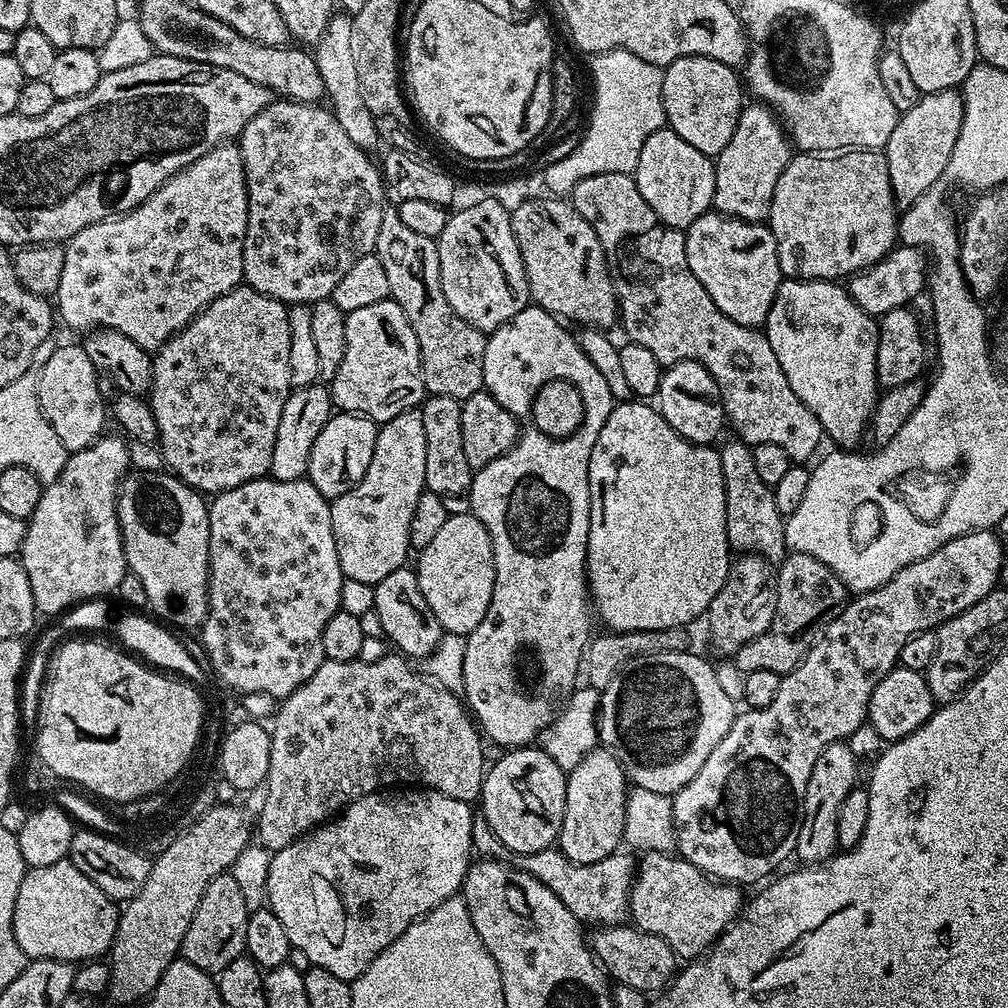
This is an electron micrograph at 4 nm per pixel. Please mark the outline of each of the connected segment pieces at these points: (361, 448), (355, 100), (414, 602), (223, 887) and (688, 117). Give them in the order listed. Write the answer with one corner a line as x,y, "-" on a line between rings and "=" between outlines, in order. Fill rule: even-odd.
337,411
318,430
308,458
307,479
325,498
335,498
346,494
361,480
374,456
374,442
378,425
365,416
355,416
353,412
=
338,12
331,15
327,26
316,40
312,53
315,65
322,77
322,82
327,100
329,99
330,111
339,126
363,152
372,154
380,140
376,128
376,117
366,109
366,102
362,99
361,90
358,87
358,72
355,69
354,54
351,53
350,26
351,17
345,13
=
405,566
386,574
386,578
375,584
373,592
376,592
372,596
373,602
376,603
376,620
380,623
385,638
396,647
393,649
408,658
427,657
440,641
442,629
430,606
426,606
426,598
422,598
415,571
=
231,874
213,876
198,902
198,910
194,910
194,918
190,918
190,926
180,943
179,955
203,972
219,974
227,964
245,955
249,911
246,898
242,898
242,890
=
683,56
667,65
663,74
662,102
667,127
673,128
678,138
690,142
694,150
702,150
702,154
713,158
719,156
734,135
740,109
746,104
746,92
737,69
714,58

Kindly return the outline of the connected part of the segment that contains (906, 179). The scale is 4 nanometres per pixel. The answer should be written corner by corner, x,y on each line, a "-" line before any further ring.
955,88
925,92
910,110
899,113
894,134
890,134
882,151
890,170
892,197
901,209
909,208
930,186
941,183
950,154
954,154
954,142
958,142
962,130
966,100
960,94

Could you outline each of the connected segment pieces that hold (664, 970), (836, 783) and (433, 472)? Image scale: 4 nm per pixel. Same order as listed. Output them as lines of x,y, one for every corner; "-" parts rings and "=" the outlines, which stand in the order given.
600,926
591,933
590,947
600,967
617,984
645,994
656,994
672,983
678,971
678,957
662,938
635,926
=
841,742
826,746
814,762
814,770
810,774
810,782
806,786
806,794
802,811
796,829
795,859
800,859
805,865
812,866
817,862
832,859
837,855
838,845
838,806
842,806
842,798
857,787
856,756
848,749
847,743
=
429,395
418,408
422,418
422,431
426,434
424,487
444,499
444,505
450,514
465,511
466,504
461,498
467,497
474,475
474,469
466,462
466,450
462,450
460,406
461,401
454,398

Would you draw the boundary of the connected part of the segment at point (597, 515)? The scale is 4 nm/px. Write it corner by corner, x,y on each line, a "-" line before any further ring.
620,402
613,407
606,418
602,430
598,434
598,442
594,442
594,450
590,454
588,467
588,497
590,498
590,522
588,523
588,563
586,579
591,603
595,615
604,623
605,629
613,632
629,632
630,630
666,630
667,628
683,628
699,621
704,611
714,602
714,594
722,590
722,582
726,582
730,567
730,549
726,534
726,494
722,478
722,462
720,453
715,447
707,444
695,444
682,438
674,431
655,407
648,402

